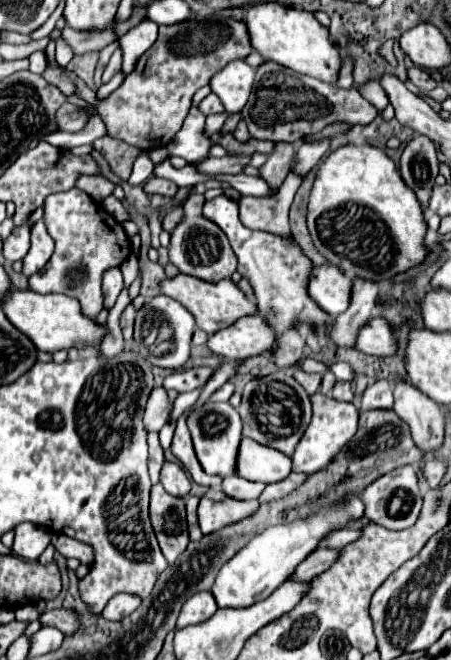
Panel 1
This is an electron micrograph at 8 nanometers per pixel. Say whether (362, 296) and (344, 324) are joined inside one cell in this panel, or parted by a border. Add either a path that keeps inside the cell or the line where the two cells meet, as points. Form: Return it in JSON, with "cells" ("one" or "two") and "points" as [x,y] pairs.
{"cells":"one","points":[[353,310]]}

